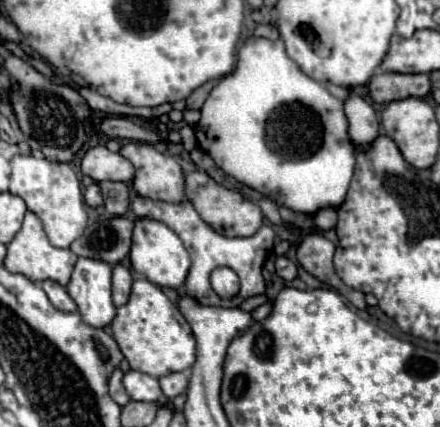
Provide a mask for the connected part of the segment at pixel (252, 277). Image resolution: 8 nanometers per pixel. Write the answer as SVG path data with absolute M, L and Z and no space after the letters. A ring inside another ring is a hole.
M134 197L130 211L136 219L154 219L154 221L162 221L164 225L168 225L184 243L184 247L190 253L190 261L192 267L188 271L188 279L186 279L186 293L192 295L200 305L214 305L214 307L238 307L244 299L254 297L254 295L262 295L266 291L264 279L262 279L262 267L264 261L268 257L268 253L272 251L274 245L274 231L264 225L260 227L258 233L254 233L252 237L224 237L220 233L216 233L194 209L194 205L190 201L182 201L178 205L174 203L164 203L164 201L152 201L146 197ZM216 267L230 267L238 273L242 287L240 293L234 299L220 299L214 289L210 287L210 273Z

